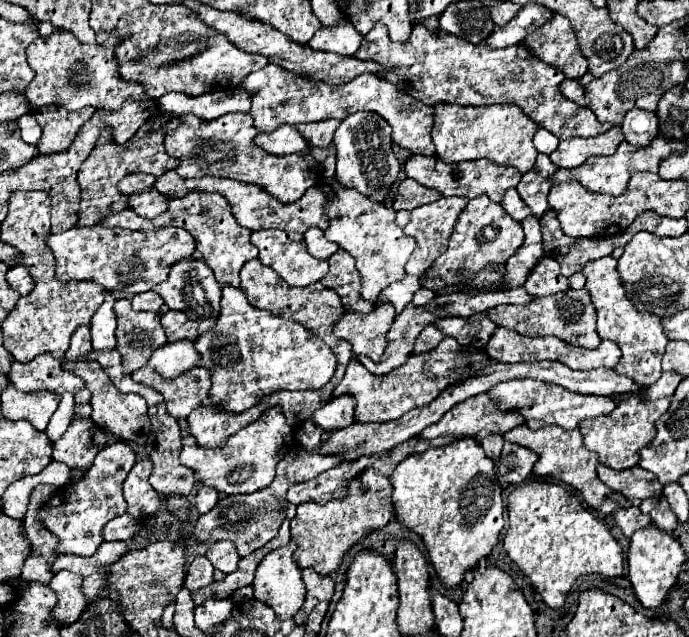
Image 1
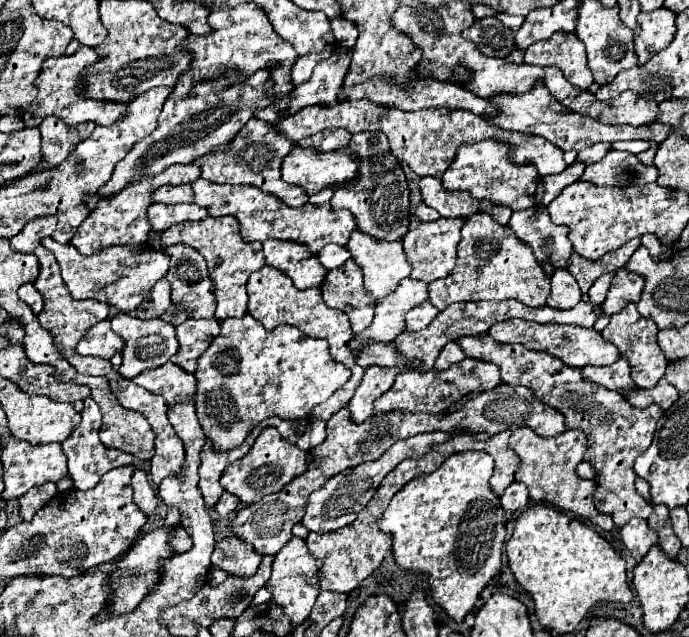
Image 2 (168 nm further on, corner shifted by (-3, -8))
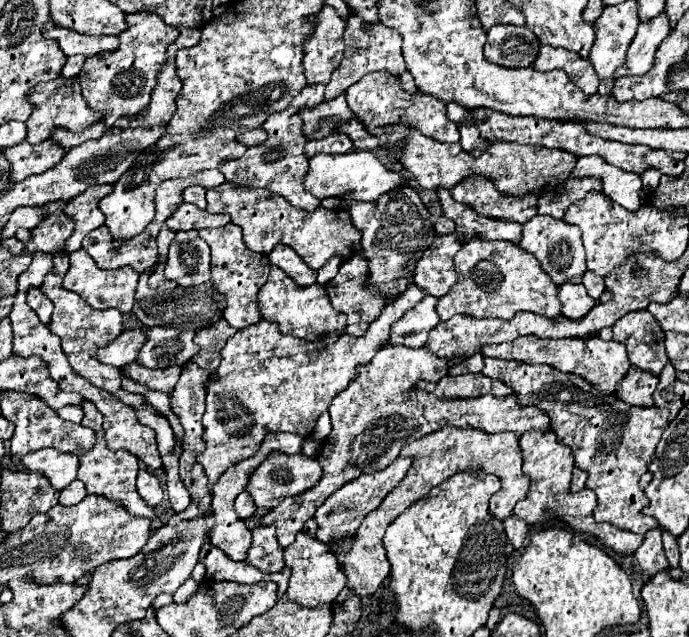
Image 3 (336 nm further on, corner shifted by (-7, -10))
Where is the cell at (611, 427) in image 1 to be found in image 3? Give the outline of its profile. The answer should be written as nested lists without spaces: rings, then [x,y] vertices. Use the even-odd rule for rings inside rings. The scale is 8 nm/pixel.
[[[485,358],[483,374],[511,386],[519,404],[545,412],[551,418],[553,432],[565,432],[559,440],[565,440],[565,446],[571,448],[577,458],[575,466],[587,472],[585,488],[597,494],[597,508],[593,510],[597,522],[609,522],[635,534],[657,528],[657,520],[643,514],[649,500],[639,488],[639,478],[655,458],[655,448],[669,424],[667,408],[639,408],[615,396],[599,396],[599,390],[581,376],[563,374],[547,364],[533,366],[517,360]]]

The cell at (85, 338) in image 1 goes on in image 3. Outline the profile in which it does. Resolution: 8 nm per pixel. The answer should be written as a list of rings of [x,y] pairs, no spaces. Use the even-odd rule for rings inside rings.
[[[135,328],[135,330],[127,330],[127,332],[121,332],[117,340],[113,340],[111,344],[107,344],[105,348],[99,348],[97,354],[99,354],[99,360],[103,364],[109,364],[109,366],[125,366],[129,362],[133,362],[139,354],[139,350],[143,348],[147,340],[147,334],[145,330],[141,328]]]

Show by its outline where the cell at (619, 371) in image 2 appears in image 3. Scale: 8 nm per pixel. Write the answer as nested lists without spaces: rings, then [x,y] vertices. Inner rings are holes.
[[[631,366],[631,370],[623,378],[623,382],[619,384],[617,396],[631,406],[649,408],[649,406],[653,406],[653,392],[657,388],[657,382],[659,382],[657,376],[651,376],[643,370]]]

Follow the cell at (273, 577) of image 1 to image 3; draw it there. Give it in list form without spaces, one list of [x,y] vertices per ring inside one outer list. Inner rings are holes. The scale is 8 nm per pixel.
[[[299,532],[295,542],[285,548],[285,564],[293,570],[291,580],[289,580],[287,598],[301,606],[315,608],[323,602],[333,602],[337,598],[337,594],[345,588],[345,574],[335,558],[335,554],[331,554],[323,542],[319,542],[317,538],[309,536],[305,532]]]

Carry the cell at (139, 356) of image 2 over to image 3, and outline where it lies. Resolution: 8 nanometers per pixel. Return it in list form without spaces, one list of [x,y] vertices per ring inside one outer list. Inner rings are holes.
[[[149,328],[147,330],[147,342],[143,350],[139,352],[139,362],[147,368],[169,368],[169,366],[185,366],[197,352],[199,346],[193,342],[195,332],[181,332],[179,328]]]

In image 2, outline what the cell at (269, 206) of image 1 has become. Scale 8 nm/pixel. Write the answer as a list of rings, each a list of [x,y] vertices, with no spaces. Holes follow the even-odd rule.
[[[203,178],[191,182],[191,186],[195,192],[193,204],[203,206],[209,216],[225,216],[225,214],[235,216],[241,224],[241,238],[245,242],[265,242],[269,238],[279,238],[279,240],[307,244],[309,250],[317,254],[329,242],[335,242],[339,246],[347,244],[351,230],[357,226],[349,210],[333,210],[329,202],[321,206],[307,202],[301,208],[291,208],[273,194],[267,194],[255,186],[227,186]]]

